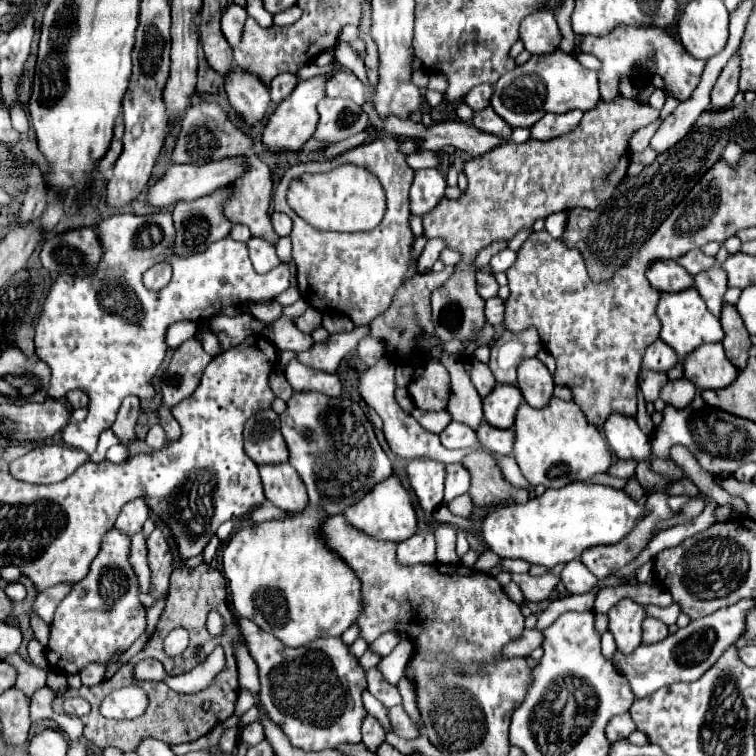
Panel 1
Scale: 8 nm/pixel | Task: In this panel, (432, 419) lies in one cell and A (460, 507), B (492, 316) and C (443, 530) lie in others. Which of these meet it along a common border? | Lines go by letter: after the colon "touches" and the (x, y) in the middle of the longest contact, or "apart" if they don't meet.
A: apart
B: apart
C: apart

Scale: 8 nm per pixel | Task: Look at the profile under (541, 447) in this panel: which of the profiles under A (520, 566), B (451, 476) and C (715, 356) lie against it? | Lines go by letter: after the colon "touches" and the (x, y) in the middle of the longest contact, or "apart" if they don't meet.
A: apart
B: apart
C: apart

